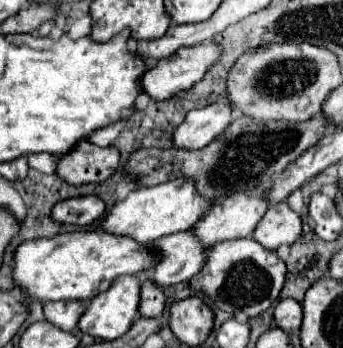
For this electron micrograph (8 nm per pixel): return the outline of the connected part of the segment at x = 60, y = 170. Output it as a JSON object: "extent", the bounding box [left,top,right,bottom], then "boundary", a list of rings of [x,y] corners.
{"extent":[57,140,119,184],"boundary":[[[83,140],[71,156],[61,156],[57,164],[57,174],[69,184],[91,184],[105,182],[119,168],[119,150],[115,146],[99,148],[97,144]]]}

